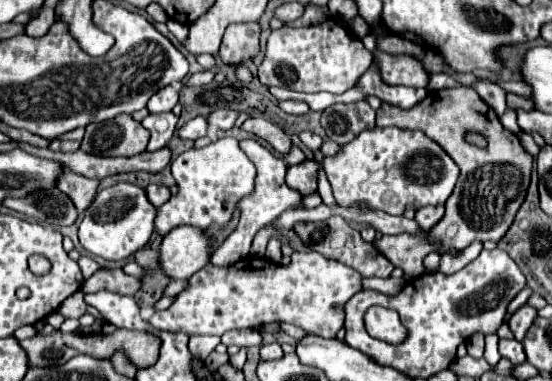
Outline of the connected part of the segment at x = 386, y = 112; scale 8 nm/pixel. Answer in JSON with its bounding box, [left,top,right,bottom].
[374,87,532,277]

